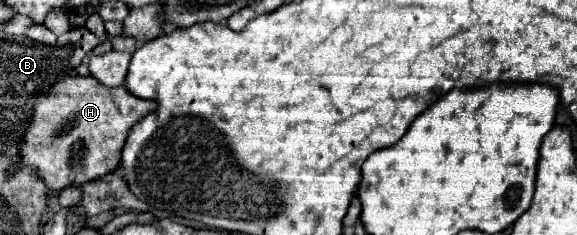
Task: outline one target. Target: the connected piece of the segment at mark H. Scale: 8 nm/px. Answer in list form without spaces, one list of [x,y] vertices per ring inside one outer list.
[[[92,75],[66,77],[36,101],[32,125],[24,135],[26,145],[20,151],[22,161],[38,169],[48,189],[84,185],[120,167],[120,153],[130,129],[156,107],[156,101],[132,97],[124,85],[106,87]]]

